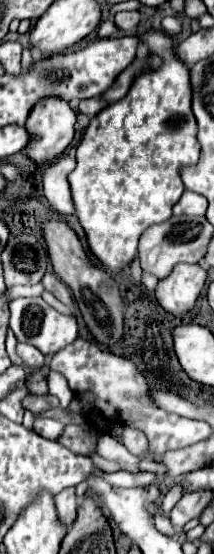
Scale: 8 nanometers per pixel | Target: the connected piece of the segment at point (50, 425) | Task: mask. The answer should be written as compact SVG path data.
M35 415L35 421L33 421L33 431L39 433L41 437L45 437L45 439L51 439L51 441L55 441L61 435L63 427L65 427L63 423L59 423L55 419L47 419L47 417Z

